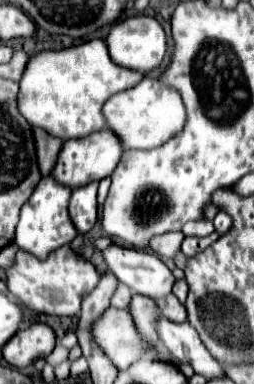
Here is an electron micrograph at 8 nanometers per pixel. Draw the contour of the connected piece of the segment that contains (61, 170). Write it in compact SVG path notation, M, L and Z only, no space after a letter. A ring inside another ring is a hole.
M101 129L87 137L65 141L65 145L61 147L61 153L57 157L57 165L53 167L51 177L55 181L61 181L61 185L69 185L69 189L87 185L89 181L101 181L103 177L109 177L113 173L121 155L123 155L123 149L121 149L121 143L115 137L115 133L109 129Z

